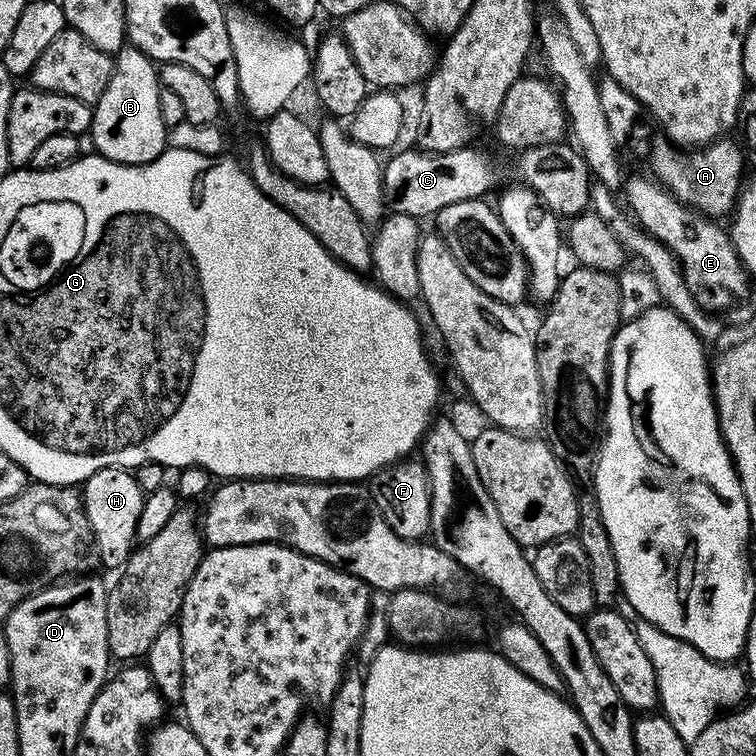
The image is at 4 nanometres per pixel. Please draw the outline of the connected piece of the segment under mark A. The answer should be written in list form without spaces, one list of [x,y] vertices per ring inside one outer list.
[[[656,134],[652,145],[648,148],[649,170],[647,171],[651,179],[660,187],[668,189],[679,204],[686,205],[701,216],[721,218],[720,216],[726,215],[727,217],[735,209],[736,201],[740,199],[742,181],[745,179],[745,153],[741,145],[736,144],[731,144],[728,138],[721,138],[713,140],[710,144],[685,150],[673,144],[667,136]]]

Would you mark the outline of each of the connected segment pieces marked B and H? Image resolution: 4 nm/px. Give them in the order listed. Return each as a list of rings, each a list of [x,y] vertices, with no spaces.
[[[131,46],[115,53],[110,82],[92,110],[90,137],[96,143],[95,151],[116,164],[149,164],[151,160],[157,160],[166,150],[166,129],[162,122],[162,110],[158,110],[160,90],[157,65],[146,53]]]
[[[103,468],[84,482],[81,496],[99,563],[102,566],[116,565],[117,568],[126,564],[134,550],[136,522],[144,505],[144,493],[138,486],[135,475],[125,468]]]

